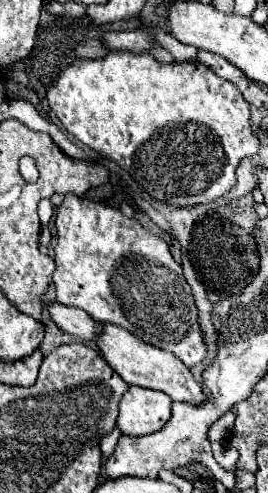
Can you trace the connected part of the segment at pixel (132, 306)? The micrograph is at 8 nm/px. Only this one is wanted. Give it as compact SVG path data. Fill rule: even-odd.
M68 194L58 206L56 230L58 244L54 248L54 284L60 304L82 308L94 320L116 324L138 336L142 342L172 352L186 366L194 366L206 358L208 348L198 324L198 308L194 304L192 290L182 274L182 266L172 258L168 244L162 238L142 228L138 220L126 218L118 208L90 198L78 198L74 194Z

